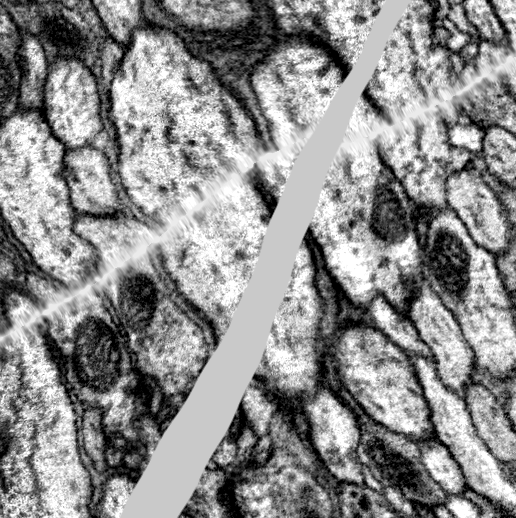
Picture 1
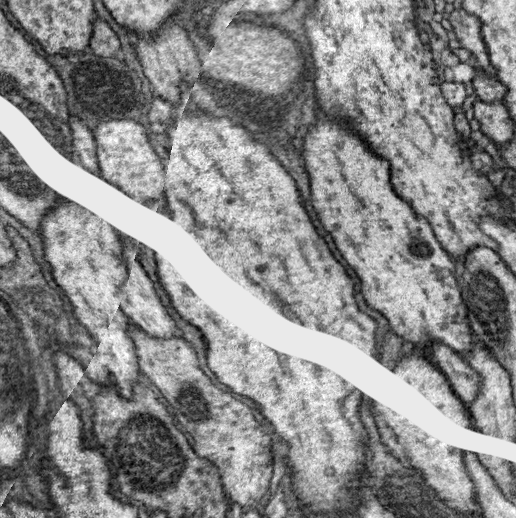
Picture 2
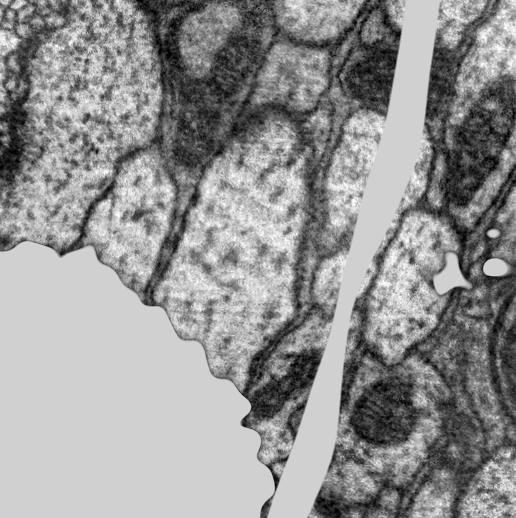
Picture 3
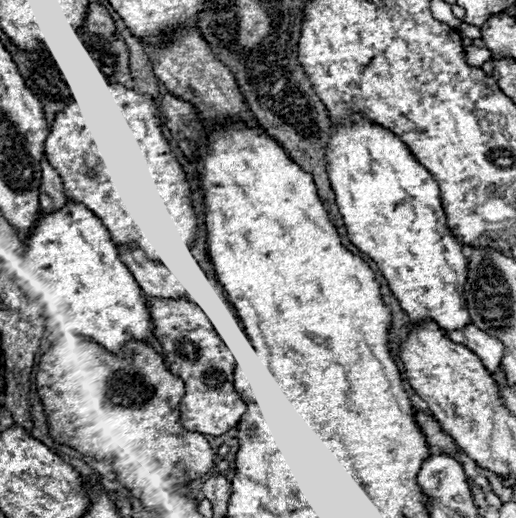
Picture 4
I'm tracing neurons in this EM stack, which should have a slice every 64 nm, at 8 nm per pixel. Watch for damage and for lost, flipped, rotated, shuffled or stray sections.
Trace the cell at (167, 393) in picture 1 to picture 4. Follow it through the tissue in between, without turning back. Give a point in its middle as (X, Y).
(210, 406)

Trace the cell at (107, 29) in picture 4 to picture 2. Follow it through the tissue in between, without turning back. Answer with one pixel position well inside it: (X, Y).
(104, 42)

